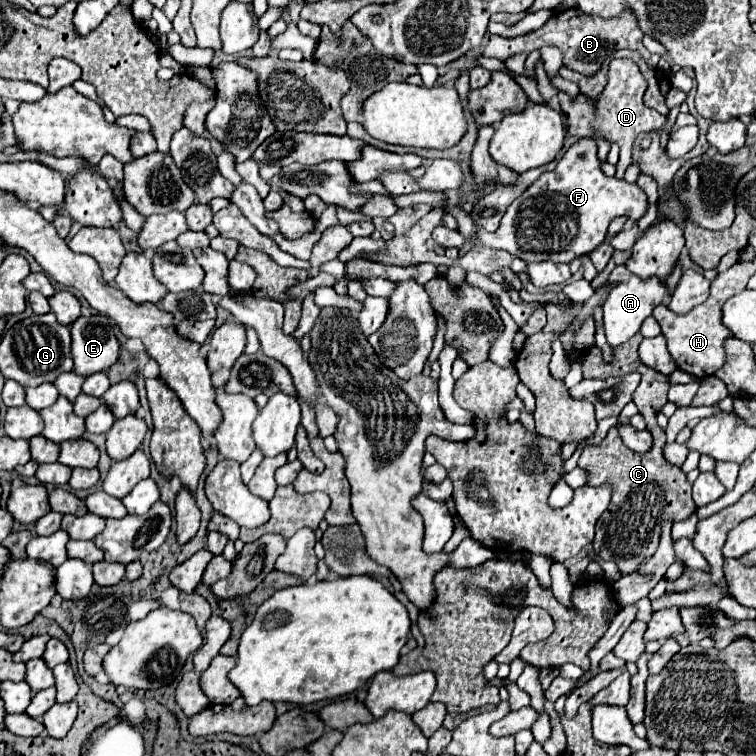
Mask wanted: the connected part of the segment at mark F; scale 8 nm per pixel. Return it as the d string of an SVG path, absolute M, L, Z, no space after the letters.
M580 138L558 160L556 170L544 172L522 196L518 196L506 210L494 234L478 228L472 246L488 246L506 250L524 262L552 260L572 262L580 254L590 254L604 242L608 224L616 216L630 216L638 222L648 210L646 192L626 182L624 178L606 176L596 156L598 146L594 138Z

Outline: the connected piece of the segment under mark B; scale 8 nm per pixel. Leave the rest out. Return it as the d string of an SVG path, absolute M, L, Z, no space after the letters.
M570 8L570 10L564 10L564 12L558 12L554 14L540 30L534 30L534 32L528 32L524 36L518 36L518 38L502 38L502 36L490 36L488 44L484 46L482 54L486 58L498 58L498 60L506 60L514 54L520 54L520 52L526 52L530 54L532 50L540 50L544 46L556 46L562 50L564 54L564 66L574 70L574 72L580 72L580 74L594 74L600 64L616 50L632 50L632 52L638 52L650 68L656 68L660 56L656 54L650 54L644 46L642 46L642 32L634 20L632 14L624 12L622 16L618 18L600 18L600 16L588 16L588 14L582 14L582 10L578 8Z

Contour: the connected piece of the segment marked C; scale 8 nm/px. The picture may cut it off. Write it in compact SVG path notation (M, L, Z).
M640 334L630 338L630 342L624 342L622 346L614 348L614 360L604 362L602 350L598 346L592 346L584 352L584 376L586 378L608 378L608 376L624 376L630 374L630 370L636 370L642 374L640 386L634 392L634 404L638 406L638 412L646 420L648 432L654 436L654 444L648 452L638 454L630 448L626 448L612 426L606 434L606 438L596 446L586 446L582 450L582 456L578 460L578 466L588 470L590 486L600 486L604 482L612 484L612 500L608 510L600 516L596 524L596 538L592 542L594 552L602 560L612 560L618 564L622 574L630 574L638 570L660 544L662 534L662 522L680 522L690 518L696 512L694 500L690 498L692 484L688 482L682 468L666 462L664 458L664 446L666 446L666 434L656 422L656 414L666 404L666 394L670 388L670 380L664 374L658 374L654 368L646 368L638 358L638 346L640 346Z

